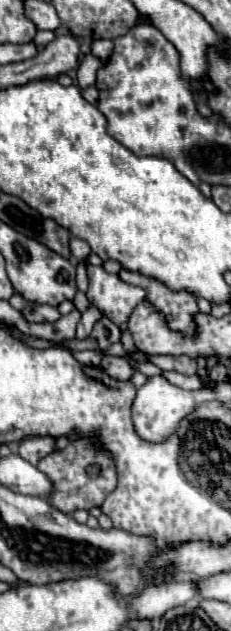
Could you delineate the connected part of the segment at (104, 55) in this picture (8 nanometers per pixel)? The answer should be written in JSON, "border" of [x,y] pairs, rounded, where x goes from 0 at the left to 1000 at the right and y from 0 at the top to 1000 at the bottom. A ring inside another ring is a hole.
{"border":[[[472,62],[407,63],[394,74],[394,86],[437,95],[463,95],[489,81],[489,65]]]}

